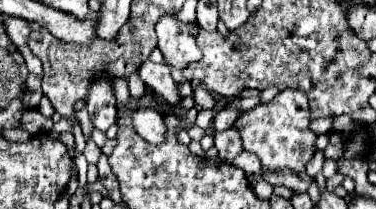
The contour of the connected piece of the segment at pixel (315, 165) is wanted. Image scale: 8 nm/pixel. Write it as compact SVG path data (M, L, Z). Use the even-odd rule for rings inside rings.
M317 151L315 157L313 157L311 161L307 163L307 167L305 167L307 175L309 175L309 177L315 177L319 171L322 171L324 160L325 157L323 151Z

